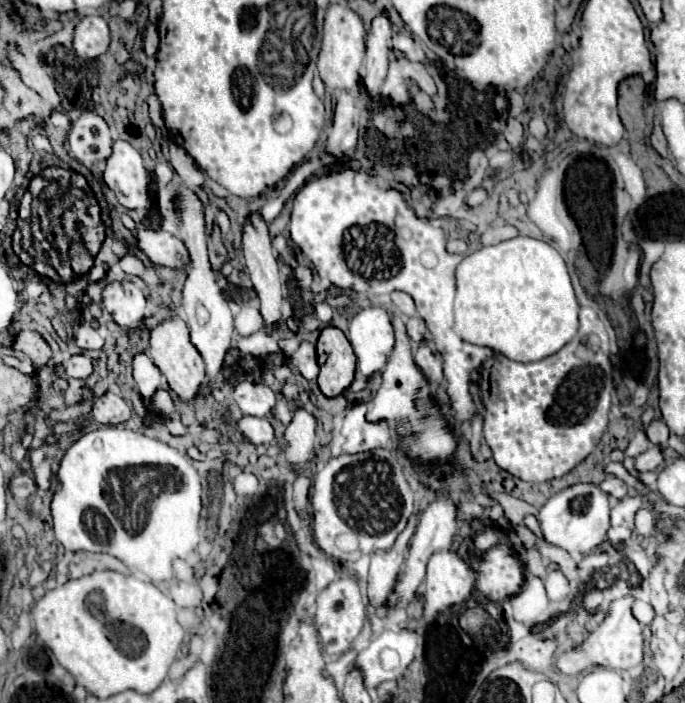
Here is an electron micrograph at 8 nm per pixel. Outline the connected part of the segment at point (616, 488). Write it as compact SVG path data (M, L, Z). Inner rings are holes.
M607 476L599 486L603 488L603 492L607 492L613 498L627 496L627 484L621 478L617 478L617 476Z

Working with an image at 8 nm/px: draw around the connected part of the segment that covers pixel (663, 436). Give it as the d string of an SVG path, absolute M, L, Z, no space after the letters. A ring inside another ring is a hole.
M653 420L649 426L647 426L647 438L651 440L651 444L659 444L659 446L665 446L667 444L667 438L669 438L669 428L663 420Z

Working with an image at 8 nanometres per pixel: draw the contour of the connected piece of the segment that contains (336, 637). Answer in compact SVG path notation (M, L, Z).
M339 578L331 582L317 598L317 612L315 612L315 626L319 638L325 646L327 654L343 654L351 648L355 638L361 634L365 624L367 612L365 604L361 604L361 590L355 578Z

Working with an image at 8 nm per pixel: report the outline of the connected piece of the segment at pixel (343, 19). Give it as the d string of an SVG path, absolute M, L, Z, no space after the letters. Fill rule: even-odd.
M331 4L327 8L323 24L323 44L317 60L319 74L327 88L343 88L349 92L359 92L359 68L365 56L365 38L367 30L357 12L341 4Z

